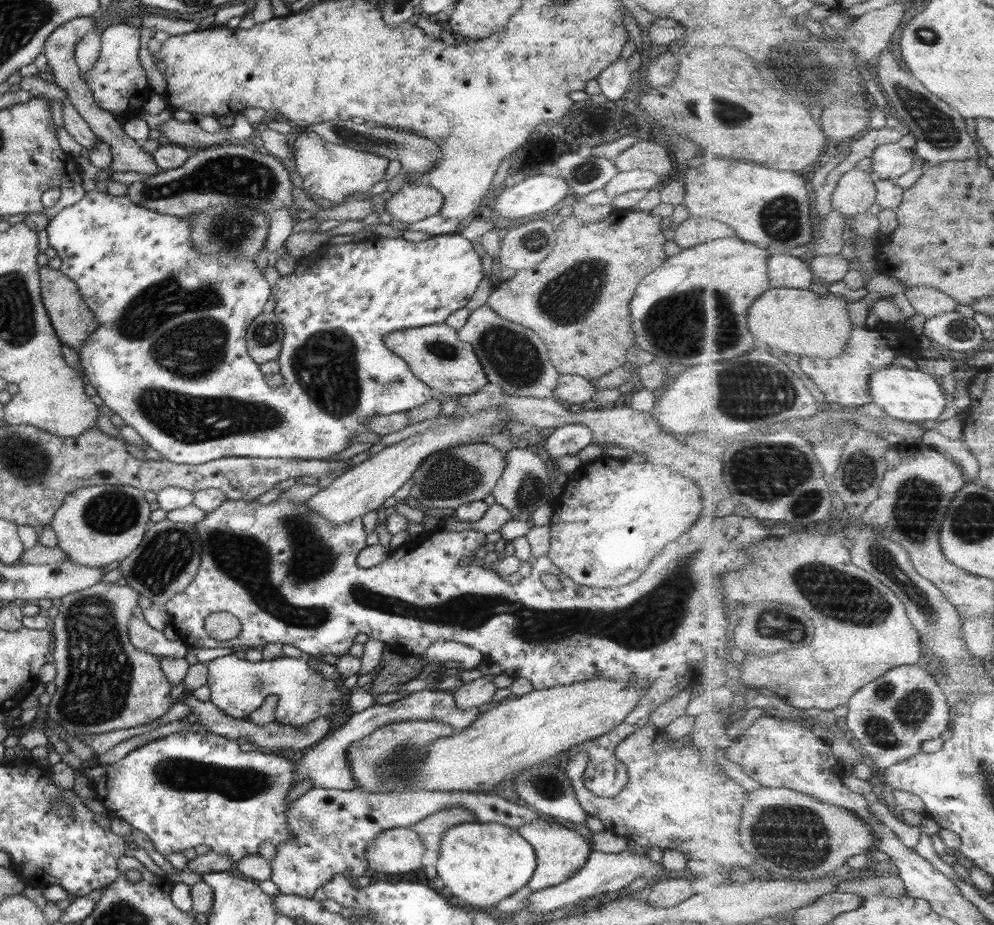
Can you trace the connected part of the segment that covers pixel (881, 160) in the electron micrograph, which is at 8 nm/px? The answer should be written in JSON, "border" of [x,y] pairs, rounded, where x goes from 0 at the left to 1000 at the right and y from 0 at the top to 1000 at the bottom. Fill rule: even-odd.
{"border":[[[901,155],[885,158],[875,171],[876,186],[883,192],[896,196],[923,181],[926,175],[919,160],[908,160]]]}

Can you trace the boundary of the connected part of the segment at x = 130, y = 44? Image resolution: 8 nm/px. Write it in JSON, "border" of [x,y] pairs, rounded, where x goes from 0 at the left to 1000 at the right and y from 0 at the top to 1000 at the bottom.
{"border":[[[114,24],[101,37],[101,56],[92,76],[86,79],[85,91],[90,95],[96,114],[102,119],[129,131],[138,128],[146,109],[153,104],[148,94],[146,77],[139,65],[140,30]]]}

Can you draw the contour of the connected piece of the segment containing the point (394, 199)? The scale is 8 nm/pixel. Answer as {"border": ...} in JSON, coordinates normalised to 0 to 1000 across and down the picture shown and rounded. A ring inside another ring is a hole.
{"border":[[[406,199],[399,208],[393,210],[385,227],[393,232],[396,243],[404,245],[429,234],[441,231],[445,221],[444,210],[430,199]]]}

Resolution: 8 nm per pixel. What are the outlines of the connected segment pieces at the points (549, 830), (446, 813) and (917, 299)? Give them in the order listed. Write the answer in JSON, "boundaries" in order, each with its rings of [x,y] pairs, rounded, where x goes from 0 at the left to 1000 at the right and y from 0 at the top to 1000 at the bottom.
{"boundaries":[[[[534,888],[532,891],[522,893],[519,899],[536,916],[539,925],[539,937],[530,955],[535,963],[574,949],[590,933],[595,920],[587,905],[568,895],[567,890],[561,888]]],[[[448,872],[437,879],[412,894],[422,903],[429,919],[440,919],[451,895],[479,888],[479,882],[468,872]]],[[[936,309],[912,310],[910,319],[921,337],[933,345],[950,337],[961,336],[964,330],[958,320]]]]}

